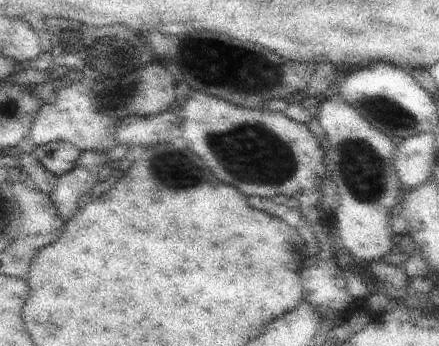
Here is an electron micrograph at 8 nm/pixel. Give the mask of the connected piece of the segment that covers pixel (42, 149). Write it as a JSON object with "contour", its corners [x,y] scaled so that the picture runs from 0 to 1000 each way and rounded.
{"contour":[[[128,408],[107,419],[91,419],[73,442],[77,451],[130,512],[159,497],[187,451],[189,434],[178,419],[155,408]]]}

